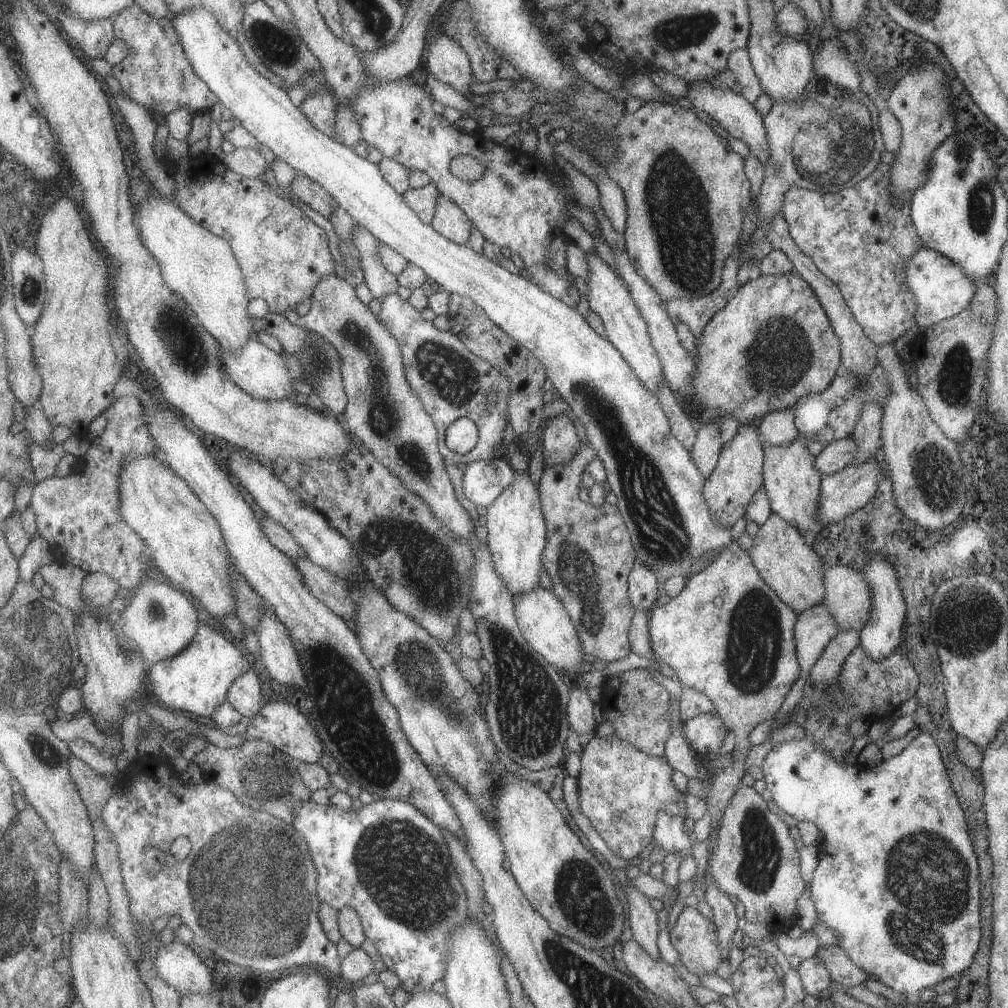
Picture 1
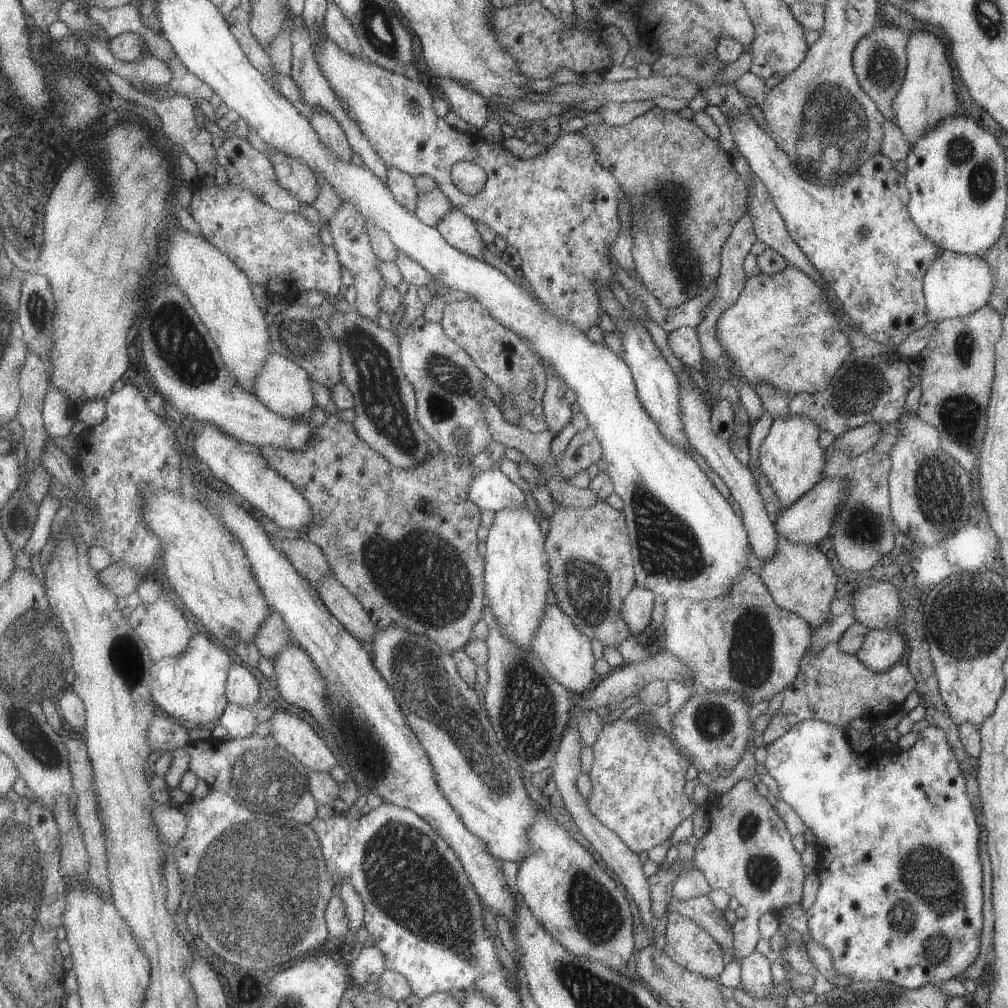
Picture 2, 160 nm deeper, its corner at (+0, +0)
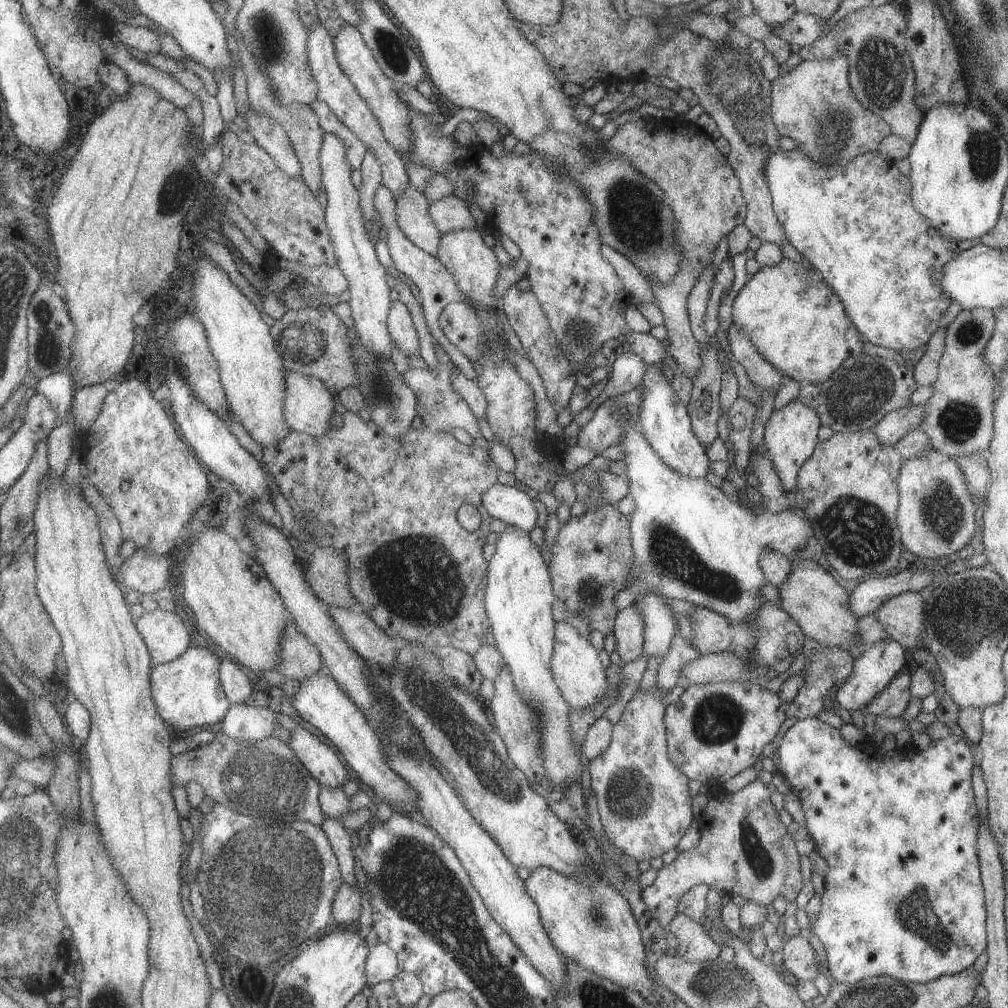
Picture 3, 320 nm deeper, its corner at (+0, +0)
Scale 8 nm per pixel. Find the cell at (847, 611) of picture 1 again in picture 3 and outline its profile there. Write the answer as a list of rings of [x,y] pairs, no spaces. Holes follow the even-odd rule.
[[[907,591],[886,600],[873,614],[878,622],[884,626],[889,639],[897,641],[897,644],[900,644],[904,649],[917,649],[918,646],[922,645],[924,639],[921,631],[924,617],[923,609],[925,609],[923,608],[923,598],[917,592]]]

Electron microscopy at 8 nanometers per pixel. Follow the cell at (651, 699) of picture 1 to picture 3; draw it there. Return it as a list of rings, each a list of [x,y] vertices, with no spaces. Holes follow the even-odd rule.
[[[677,628],[668,653],[658,664],[655,686],[669,691],[675,686],[675,681],[683,668],[687,667],[690,662],[698,659],[701,655],[693,645],[690,645],[681,637]]]

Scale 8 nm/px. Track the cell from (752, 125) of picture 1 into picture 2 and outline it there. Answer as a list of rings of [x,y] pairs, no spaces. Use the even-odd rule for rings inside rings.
[[[741,112],[735,118],[725,116],[725,120],[734,147],[767,190],[773,205],[783,218],[789,237],[835,292],[853,325],[866,338],[887,347],[896,347],[908,334],[925,326],[928,322],[925,318],[921,280],[929,270],[933,258],[937,258],[942,251],[917,230],[909,217],[906,181],[895,171],[895,163],[880,153],[875,154],[841,184],[813,186],[813,183],[797,174],[787,154],[769,138],[760,121],[752,117],[751,113]]]

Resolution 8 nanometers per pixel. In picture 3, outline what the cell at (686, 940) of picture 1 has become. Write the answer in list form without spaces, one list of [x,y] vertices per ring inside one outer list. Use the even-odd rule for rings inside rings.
[[[679,912],[666,928],[677,940],[676,955],[687,962],[713,961],[718,958],[720,946],[711,940],[701,923]]]

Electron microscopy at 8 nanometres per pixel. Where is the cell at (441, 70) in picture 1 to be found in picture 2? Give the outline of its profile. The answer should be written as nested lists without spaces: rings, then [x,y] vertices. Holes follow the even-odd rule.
[[[436,78],[435,83],[443,90],[449,109],[463,122],[467,122],[477,131],[485,126],[491,108],[486,105],[485,100],[477,92],[473,92],[473,90],[461,86],[459,82],[453,82],[449,78]]]

